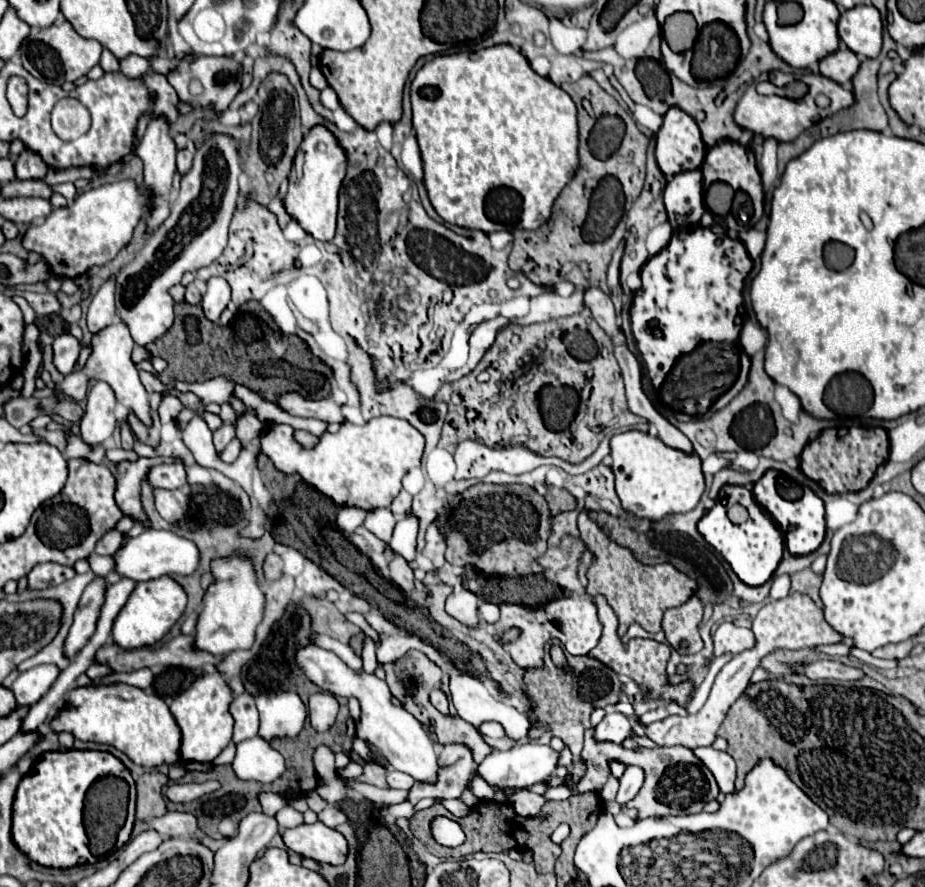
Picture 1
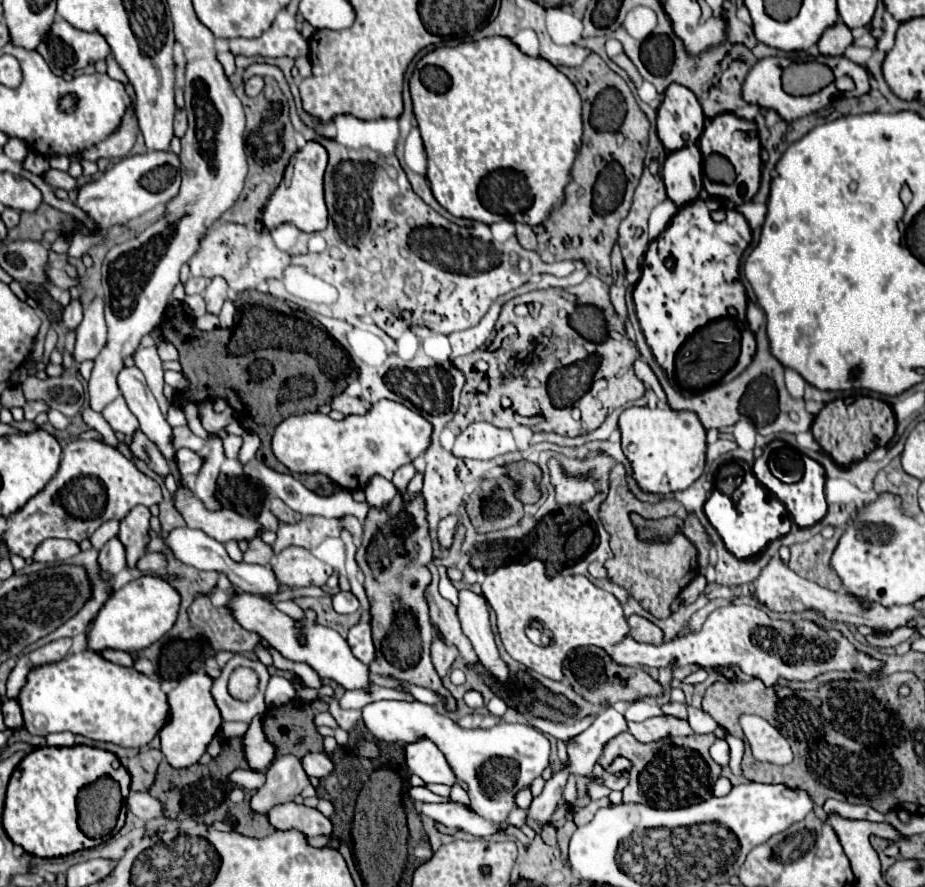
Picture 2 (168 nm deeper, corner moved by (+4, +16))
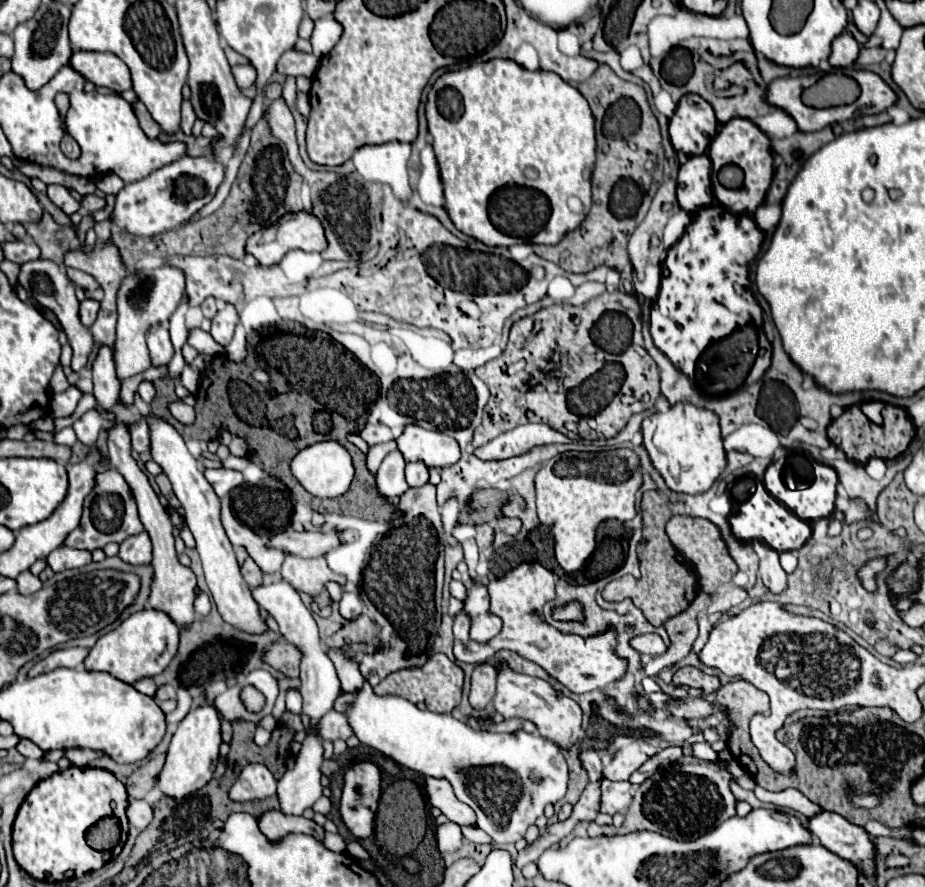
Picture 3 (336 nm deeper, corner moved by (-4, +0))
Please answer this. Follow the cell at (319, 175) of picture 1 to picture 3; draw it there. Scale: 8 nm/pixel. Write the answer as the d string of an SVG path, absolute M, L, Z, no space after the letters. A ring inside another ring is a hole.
M297 212L297 214L287 214L283 216L275 226L271 228L263 228L259 232L255 232L245 246L245 252L255 256L255 260L261 266L273 266L279 264L281 258L289 252L289 250L305 250L305 252L321 252L327 248L327 240L323 234L323 226L321 222L313 216L313 214L305 214L305 212Z

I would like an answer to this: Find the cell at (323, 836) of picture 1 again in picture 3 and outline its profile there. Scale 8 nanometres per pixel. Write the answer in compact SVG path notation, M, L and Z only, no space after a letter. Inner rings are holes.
M269 810L269 812L263 812L257 822L261 832L271 840L279 840L291 832L309 834L309 836L315 836L317 840L323 840L323 828L303 816L287 816L279 810Z

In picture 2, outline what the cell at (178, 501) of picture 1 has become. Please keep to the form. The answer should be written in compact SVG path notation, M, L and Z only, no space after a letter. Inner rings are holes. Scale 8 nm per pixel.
M185 484L177 486L177 492L173 494L173 504L189 528L199 528L207 536L223 544L229 540L255 538L257 530L261 528L255 520L247 520L227 508L207 510L205 504L195 496L195 492Z

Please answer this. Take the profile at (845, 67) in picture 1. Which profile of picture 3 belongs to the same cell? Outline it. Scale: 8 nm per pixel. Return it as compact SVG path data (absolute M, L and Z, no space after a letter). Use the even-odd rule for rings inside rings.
M843 32L833 40L829 64L833 68L849 68L849 66L853 66L857 56L859 56L857 40L849 32Z

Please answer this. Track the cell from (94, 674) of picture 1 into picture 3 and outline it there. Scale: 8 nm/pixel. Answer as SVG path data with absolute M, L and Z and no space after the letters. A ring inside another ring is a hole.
M141 678L139 682L133 684L133 688L145 696L151 696L151 698L155 698L155 694L157 694L157 684L151 678Z

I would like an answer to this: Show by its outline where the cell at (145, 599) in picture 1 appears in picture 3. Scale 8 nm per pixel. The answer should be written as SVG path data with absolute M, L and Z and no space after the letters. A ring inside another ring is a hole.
M147 608L135 612L113 632L101 636L97 644L89 650L89 656L85 658L85 670L103 670L125 684L135 684L141 678L153 678L161 674L173 660L177 646L179 646L177 624L165 612Z

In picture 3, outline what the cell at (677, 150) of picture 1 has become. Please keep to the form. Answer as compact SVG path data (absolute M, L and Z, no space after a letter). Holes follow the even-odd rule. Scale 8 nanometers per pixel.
M685 94L679 100L677 110L669 120L669 136L671 136L671 142L673 142L677 152L685 152L687 156L705 154L711 140L717 134L717 126L719 126L719 122L717 122L717 118L713 114L711 104L707 100L703 100L701 96L697 96L697 94Z

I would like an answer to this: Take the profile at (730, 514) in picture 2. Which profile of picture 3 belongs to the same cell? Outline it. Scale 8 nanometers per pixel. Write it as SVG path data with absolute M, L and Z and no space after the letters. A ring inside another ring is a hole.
M755 478L755 486L747 496L737 496L735 504L733 504L733 512L729 516L733 534L739 540L745 542L753 542L753 540L761 540L765 544L769 544L771 548L775 548L777 552L785 552L785 550L797 550L801 548L807 538L811 536L811 524L807 520L799 520L787 506L783 506L779 500L775 500L767 488L763 486L763 482Z

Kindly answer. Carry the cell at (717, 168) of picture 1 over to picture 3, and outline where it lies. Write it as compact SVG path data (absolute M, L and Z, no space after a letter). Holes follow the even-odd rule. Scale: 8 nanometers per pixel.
M733 118L727 124L721 126L719 134L713 138L709 146L709 158L713 160L713 170L717 172L725 164L739 164L743 168L744 183L739 190L727 190L721 184L713 184L713 192L717 200L727 206L729 210L737 214L751 214L757 206L765 200L765 192L773 178L773 154L771 154L771 142L765 132L759 130L759 126L751 124L747 118Z

